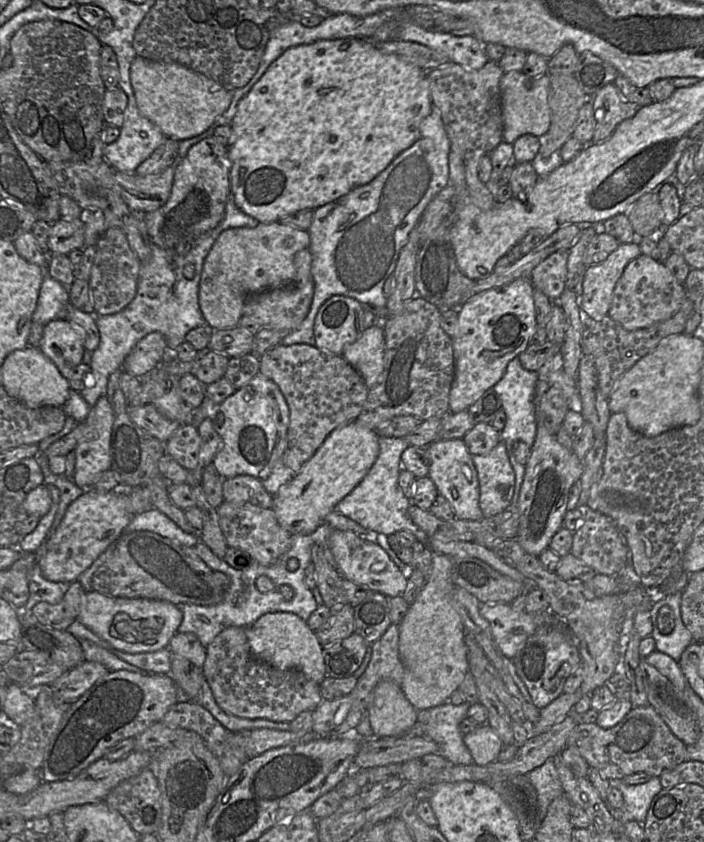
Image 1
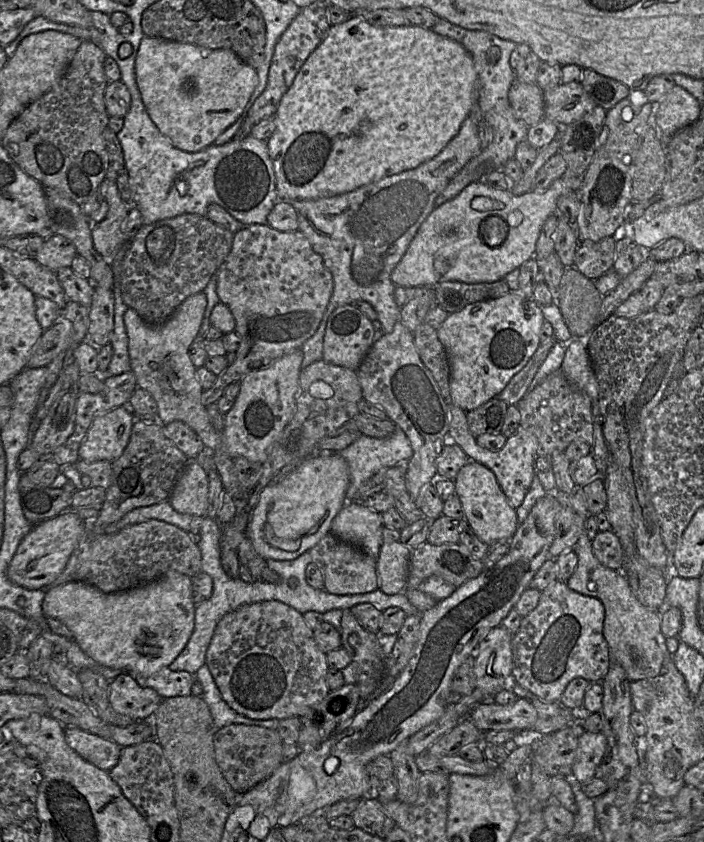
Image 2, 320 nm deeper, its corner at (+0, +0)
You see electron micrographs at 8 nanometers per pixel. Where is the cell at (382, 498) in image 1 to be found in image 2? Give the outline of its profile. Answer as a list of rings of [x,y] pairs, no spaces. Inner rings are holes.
[[[396,425],[389,437],[375,438],[362,434],[339,454],[349,465],[350,484],[346,500],[357,501],[359,488],[366,480],[379,471],[406,465],[413,456],[413,449],[404,431]]]

